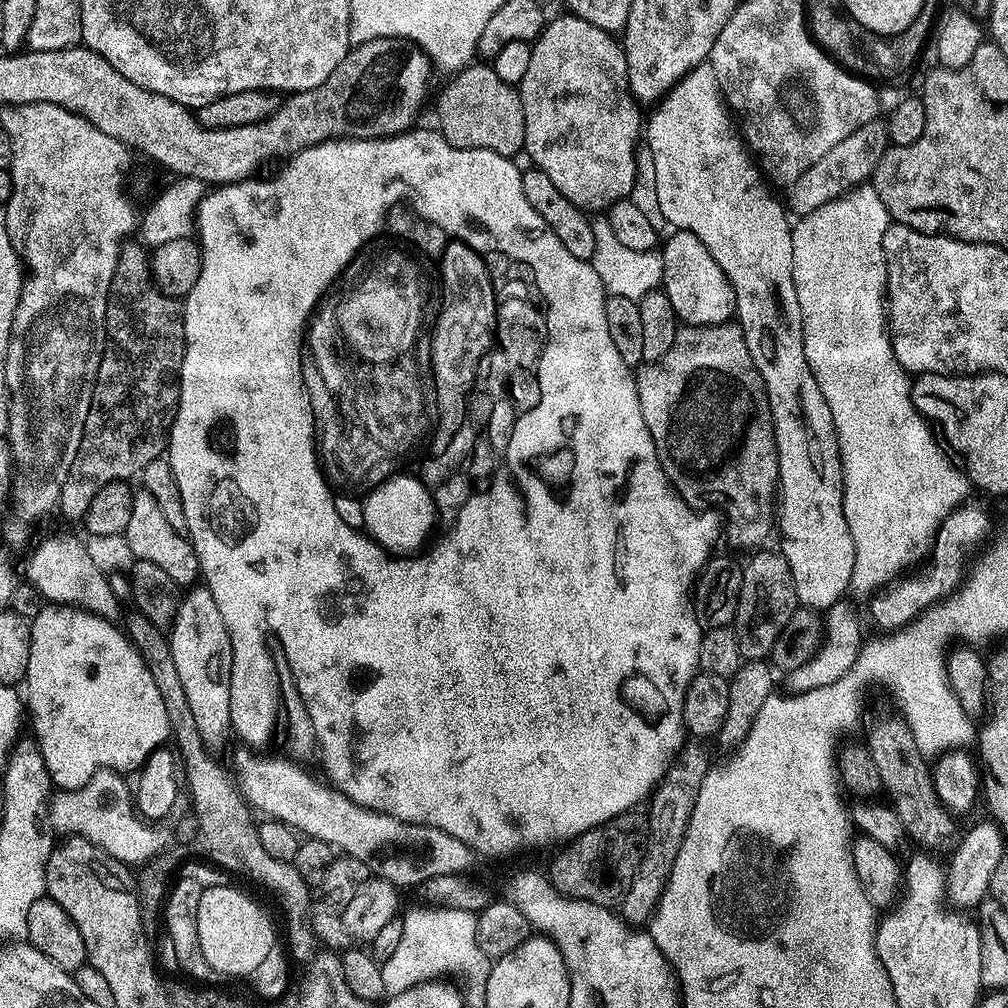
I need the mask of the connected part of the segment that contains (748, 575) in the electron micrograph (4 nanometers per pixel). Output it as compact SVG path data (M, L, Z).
M760 550L743 565L741 592L738 594L736 612L730 625L738 638L738 650L745 661L767 661L772 655L778 634L786 630L786 622L796 612L798 601L794 590L794 578L790 574L787 558L779 551Z

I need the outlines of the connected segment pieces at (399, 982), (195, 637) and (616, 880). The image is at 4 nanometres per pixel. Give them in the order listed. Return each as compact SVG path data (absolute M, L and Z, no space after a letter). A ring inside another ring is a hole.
M435 907L412 908L403 913L402 939L394 954L382 964L385 993L401 992L427 980L445 977L446 972L465 972L472 979L476 998L484 997L490 960L476 944L476 916L457 908Z
M203 586L189 587L188 593L182 596L176 610L176 616L170 623L167 633L170 654L174 654L174 666L178 669L178 678L182 678L182 687L186 690L186 699L190 702L190 711L194 713L194 722L198 722L198 730L208 745L216 746L230 736L230 674L232 673L232 643L226 630L226 622L222 622L222 614L218 614L218 606L214 602L214 594Z
M636 810L623 812L621 816L610 818L605 824L599 824L576 839L567 841L553 858L552 865L546 868L549 883L561 896L567 896L570 900L619 905L630 890L630 882L634 882L644 845L650 839L647 815L640 813L639 816L638 813Z

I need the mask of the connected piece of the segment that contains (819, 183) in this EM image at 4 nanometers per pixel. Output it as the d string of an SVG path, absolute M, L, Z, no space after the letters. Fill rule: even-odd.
M883 119L871 120L866 126L854 130L850 138L844 138L814 164L794 185L791 185L792 208L797 217L808 216L822 206L832 204L841 197L849 195L853 190L861 187L865 182L873 179L880 159L890 147L888 139L888 125Z

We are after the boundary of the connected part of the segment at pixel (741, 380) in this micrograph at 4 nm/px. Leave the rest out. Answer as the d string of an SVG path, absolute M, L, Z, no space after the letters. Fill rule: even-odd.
M729 322L727 324L711 324L710 326L698 326L697 328L691 326L684 326L677 331L674 338L674 346L670 348L670 354L665 356L657 362L657 364L644 364L643 367L635 373L636 389L638 390L638 402L642 406L642 419L646 422L646 430L650 430L650 438L654 438L654 450L658 454L658 462L662 466L662 470L667 474L669 480L672 481L672 489L684 499L688 507L697 510L715 510L722 517L723 523L726 525L726 540L733 544L736 548L752 548L748 550L760 550L765 547L764 544L768 540L768 535L773 535L774 525L777 523L778 516L778 489L780 486L780 467L778 466L778 450L776 449L776 427L772 421L772 411L770 410L770 402L766 394L766 386L762 382L762 374L758 374L758 366L754 366L754 358L750 358L750 346L746 346L746 334L740 329L739 323Z

